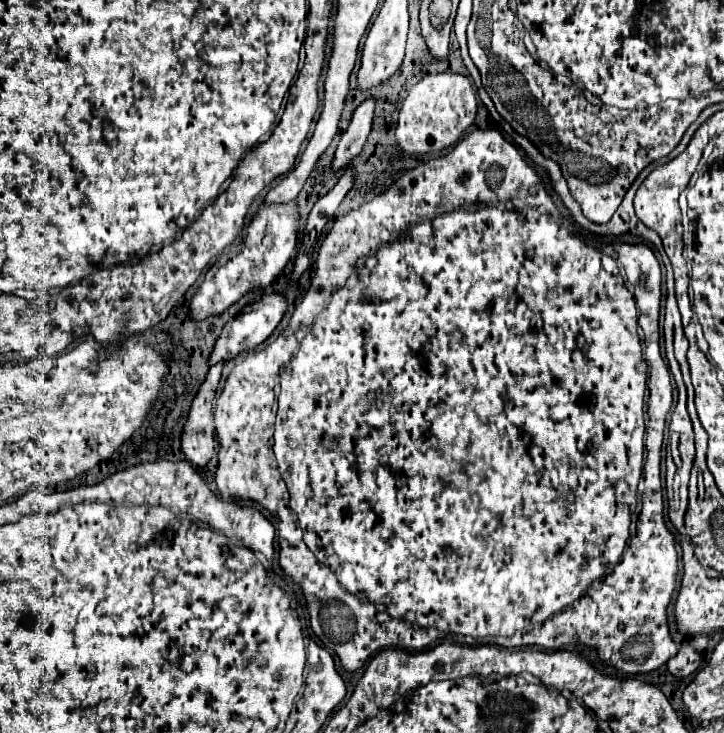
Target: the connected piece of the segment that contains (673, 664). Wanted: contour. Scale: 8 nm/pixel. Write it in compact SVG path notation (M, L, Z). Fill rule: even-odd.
M684 641L678 655L672 657L666 665L668 665L668 671L676 677L688 677L692 675L702 663L702 655L696 651L696 647L690 643L690 641Z

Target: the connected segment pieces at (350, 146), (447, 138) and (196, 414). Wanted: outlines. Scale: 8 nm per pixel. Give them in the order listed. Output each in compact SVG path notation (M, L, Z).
M366 97L366 101L362 101L360 107L354 111L352 121L336 149L336 159L334 159L336 171L350 165L350 161L362 151L362 145L366 143L368 133L372 129L374 109L376 109L376 97Z
M452 71L424 75L402 103L396 141L404 153L440 151L460 141L476 117L476 93L468 77Z
M224 361L210 367L206 381L202 383L182 431L182 451L186 459L194 467L204 467L212 455L216 453L218 441L214 437L214 417L212 417L212 401L216 395L216 387L220 381L220 373L224 369Z

